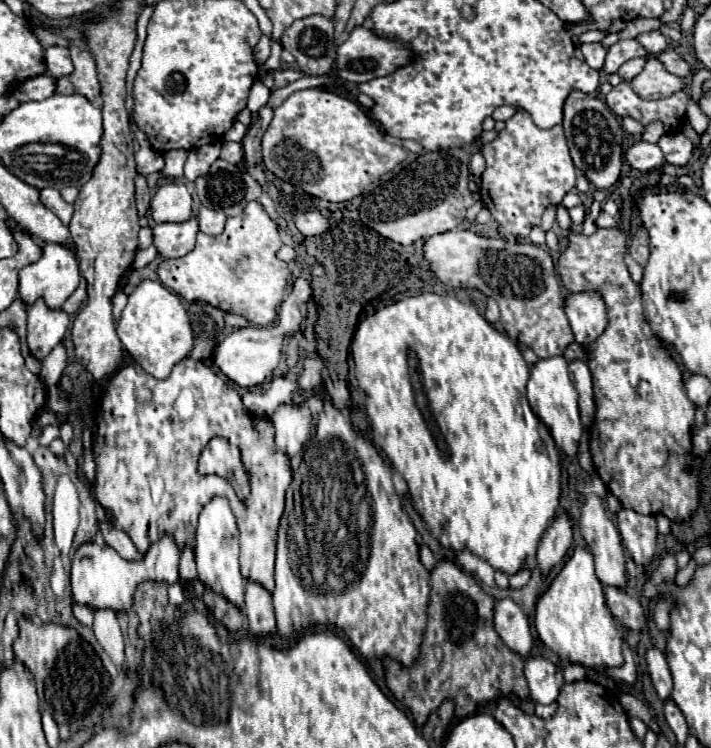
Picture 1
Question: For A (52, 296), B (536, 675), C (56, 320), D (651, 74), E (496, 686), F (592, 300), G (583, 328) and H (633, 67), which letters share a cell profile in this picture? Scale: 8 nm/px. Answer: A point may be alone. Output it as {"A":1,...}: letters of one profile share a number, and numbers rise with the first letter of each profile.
{"A":1,"B":2,"C":3,"D":4,"E":5,"F":6,"G":6,"H":7}

